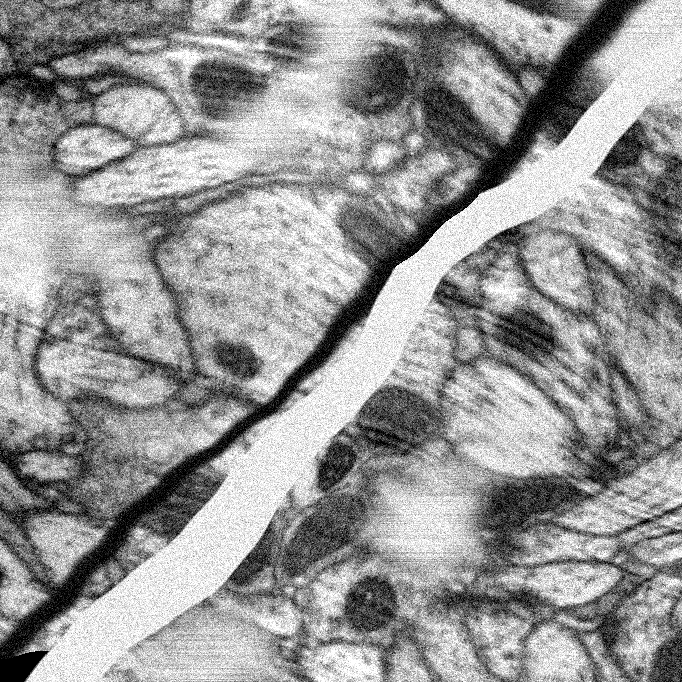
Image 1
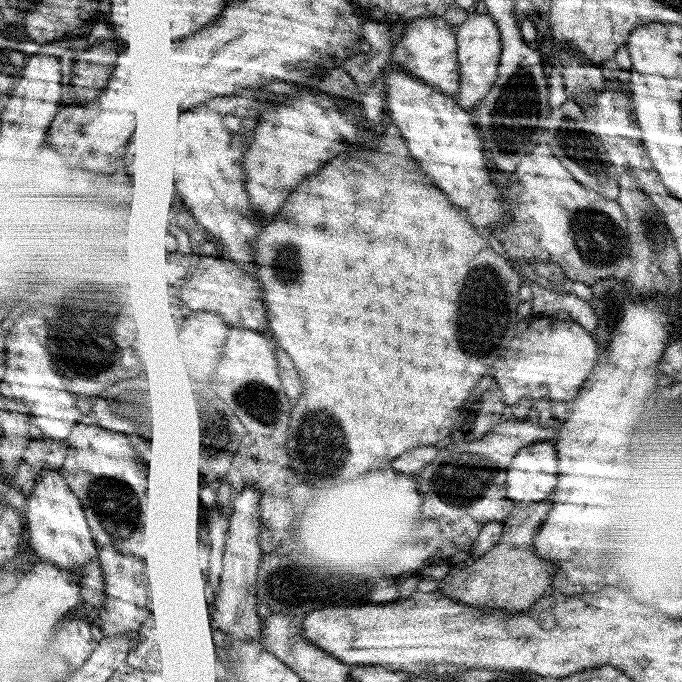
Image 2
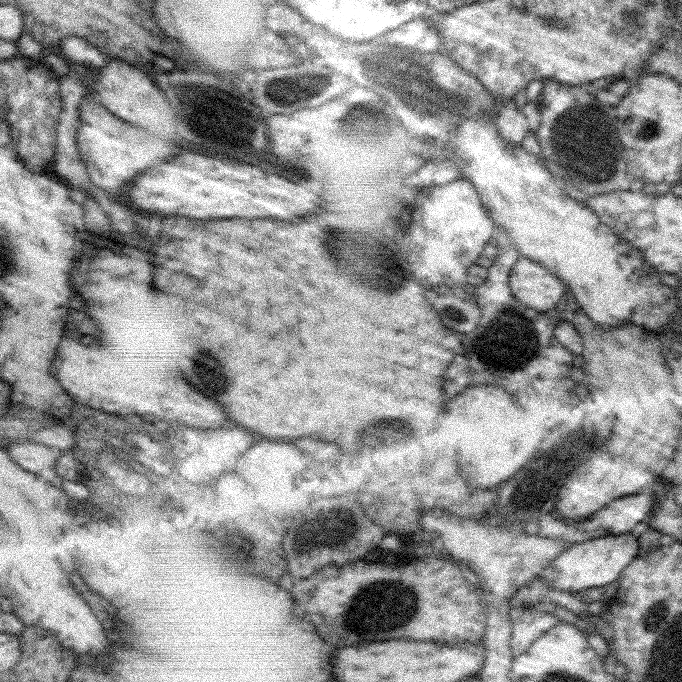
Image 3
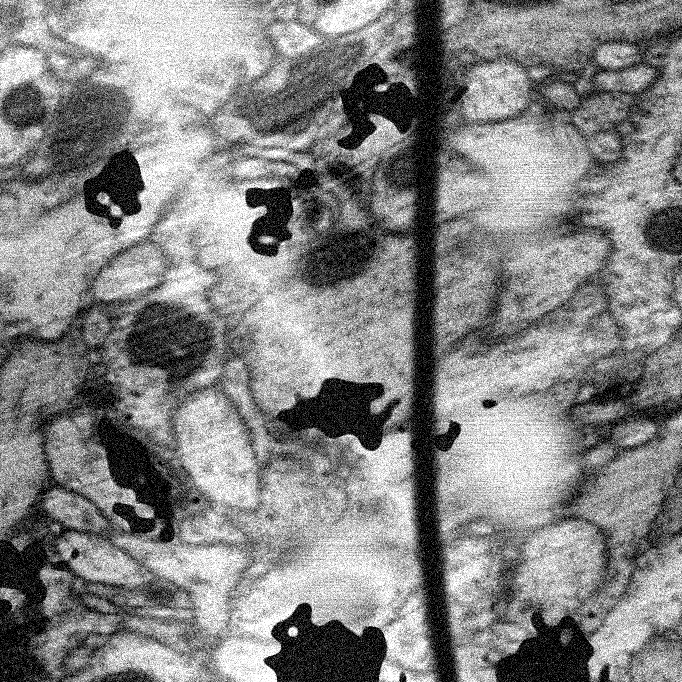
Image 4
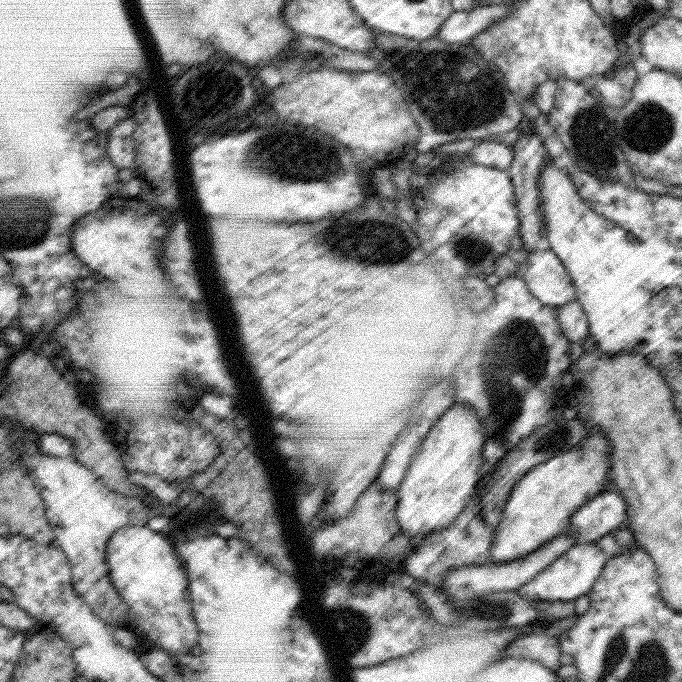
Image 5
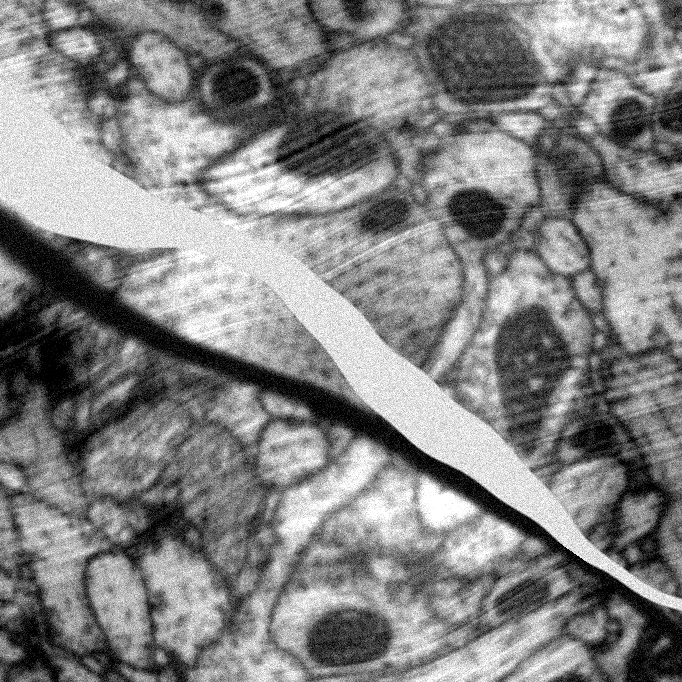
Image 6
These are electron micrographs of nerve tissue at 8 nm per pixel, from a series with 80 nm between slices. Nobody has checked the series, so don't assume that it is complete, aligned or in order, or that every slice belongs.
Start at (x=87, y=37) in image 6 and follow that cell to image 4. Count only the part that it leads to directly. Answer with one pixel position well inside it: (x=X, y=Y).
(x=635, y=80)

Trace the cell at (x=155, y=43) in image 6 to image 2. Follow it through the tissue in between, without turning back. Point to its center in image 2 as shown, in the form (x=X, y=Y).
(x=479, y=50)

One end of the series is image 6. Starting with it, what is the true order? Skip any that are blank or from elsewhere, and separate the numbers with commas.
6, 5, 4, 3, 2, 1

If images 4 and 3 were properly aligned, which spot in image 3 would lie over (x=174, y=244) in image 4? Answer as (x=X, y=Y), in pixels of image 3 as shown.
(x=507, y=260)

